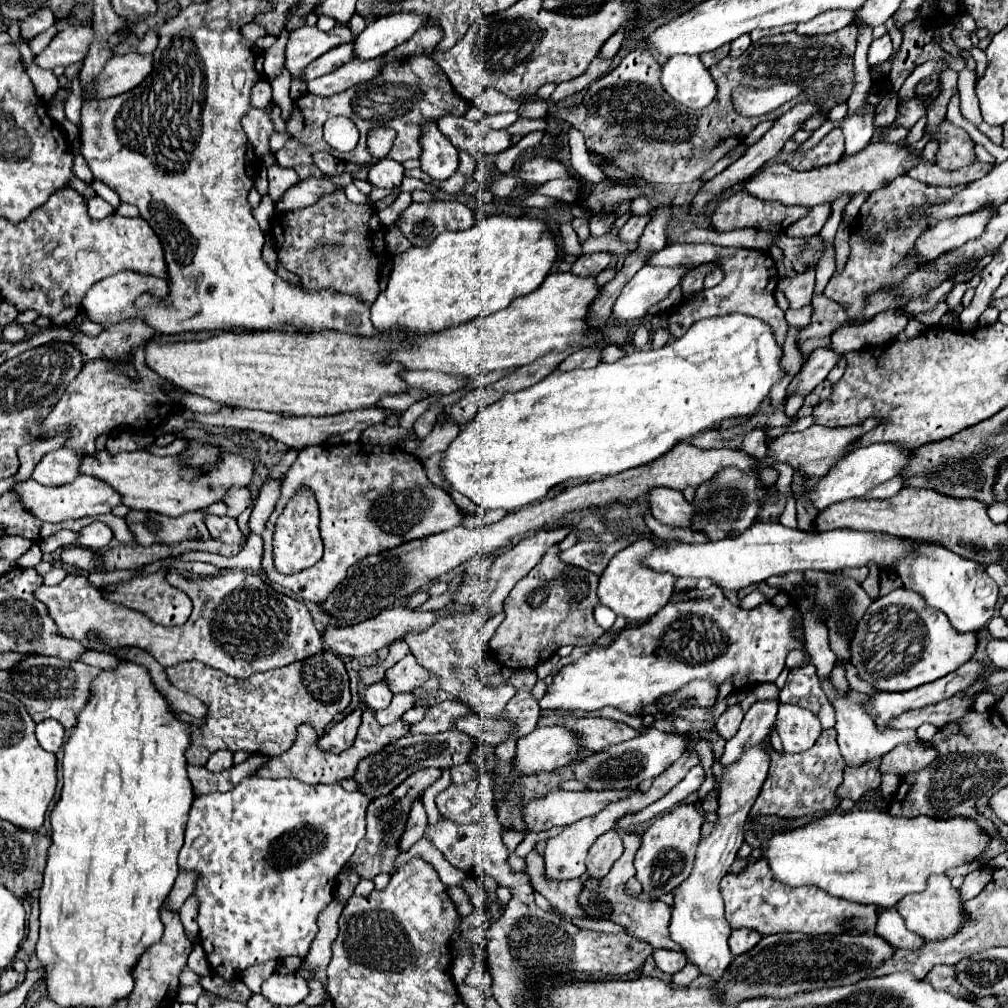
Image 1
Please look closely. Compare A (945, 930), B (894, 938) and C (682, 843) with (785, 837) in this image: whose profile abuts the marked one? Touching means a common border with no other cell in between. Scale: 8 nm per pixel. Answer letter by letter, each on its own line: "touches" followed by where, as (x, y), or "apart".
A: touches (918, 891)
B: touches (885, 906)
C: apart

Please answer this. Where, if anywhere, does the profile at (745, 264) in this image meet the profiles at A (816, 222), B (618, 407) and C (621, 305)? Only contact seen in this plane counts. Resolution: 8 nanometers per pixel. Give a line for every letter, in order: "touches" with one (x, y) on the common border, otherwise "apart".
A: apart
B: touches (738, 313)
C: touches (668, 266)

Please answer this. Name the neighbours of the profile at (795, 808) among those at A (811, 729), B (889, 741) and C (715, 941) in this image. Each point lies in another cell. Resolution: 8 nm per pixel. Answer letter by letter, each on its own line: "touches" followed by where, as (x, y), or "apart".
A: touches (808, 748)
B: touches (839, 747)
C: touches (763, 783)

